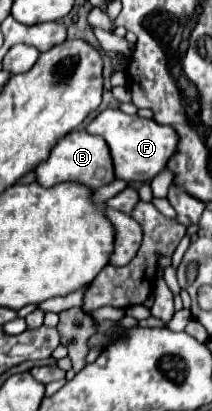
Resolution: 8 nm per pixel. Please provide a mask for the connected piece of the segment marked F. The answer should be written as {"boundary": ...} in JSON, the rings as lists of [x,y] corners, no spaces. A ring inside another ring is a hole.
{"boundary":[[[102,110],[86,130],[90,134],[100,134],[108,142],[114,158],[116,178],[122,178],[128,184],[150,182],[154,176],[166,170],[170,156],[174,156],[174,150],[178,150],[178,132],[174,132],[174,128],[162,126],[156,120],[124,114],[122,110]]]}

